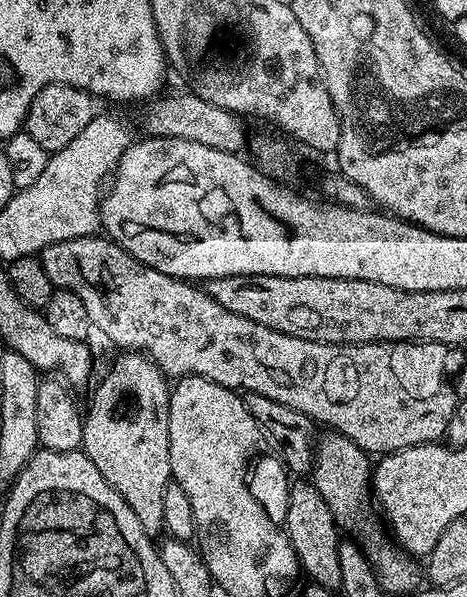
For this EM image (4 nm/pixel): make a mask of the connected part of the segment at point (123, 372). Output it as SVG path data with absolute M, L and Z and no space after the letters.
M121 353L105 371L89 399L89 411L84 412L83 441L85 456L103 473L103 477L127 501L131 513L139 517L139 525L151 537L162 534L163 493L167 493L173 478L171 473L171 441L169 440L169 392L170 384L164 371L154 365L152 359L140 353Z

